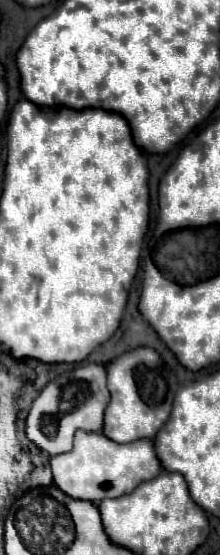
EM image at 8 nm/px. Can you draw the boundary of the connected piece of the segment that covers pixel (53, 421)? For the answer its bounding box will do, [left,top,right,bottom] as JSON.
[26,364,110,456]

